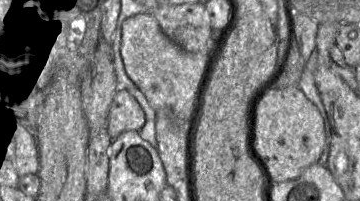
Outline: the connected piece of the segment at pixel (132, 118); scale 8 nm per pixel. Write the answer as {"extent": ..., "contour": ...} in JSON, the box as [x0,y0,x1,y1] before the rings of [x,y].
{"extent":[107,89,145,140],"contour":[[[117,89],[109,108],[107,132],[113,140],[123,132],[140,131],[145,114],[136,99],[125,89]]]}

